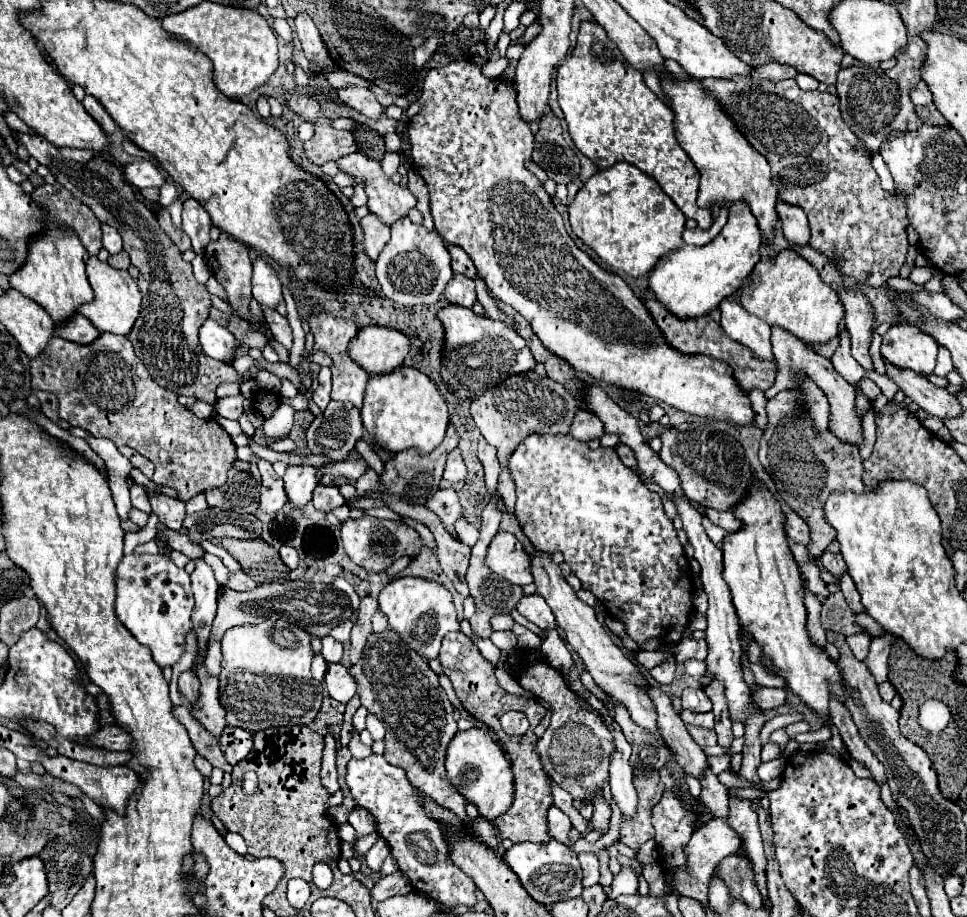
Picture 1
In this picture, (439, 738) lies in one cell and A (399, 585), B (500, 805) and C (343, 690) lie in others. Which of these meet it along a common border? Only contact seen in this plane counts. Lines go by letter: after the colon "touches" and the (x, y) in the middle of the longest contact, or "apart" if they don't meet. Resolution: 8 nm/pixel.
A: touches (408, 644)
B: touches (445, 769)
C: touches (355, 679)

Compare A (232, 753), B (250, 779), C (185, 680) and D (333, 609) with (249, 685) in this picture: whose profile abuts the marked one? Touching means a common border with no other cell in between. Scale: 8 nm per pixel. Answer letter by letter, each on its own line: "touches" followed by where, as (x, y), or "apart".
A: touches (240, 727)
B: apart
C: apart
D: touches (271, 620)

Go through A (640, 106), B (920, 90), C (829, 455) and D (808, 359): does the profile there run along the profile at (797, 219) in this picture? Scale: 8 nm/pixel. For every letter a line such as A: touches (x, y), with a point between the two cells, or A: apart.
A: apart
B: apart
C: apart
D: apart

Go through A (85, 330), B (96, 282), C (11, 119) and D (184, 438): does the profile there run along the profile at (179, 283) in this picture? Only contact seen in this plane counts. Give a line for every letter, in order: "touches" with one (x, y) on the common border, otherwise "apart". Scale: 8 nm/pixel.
A: apart
B: touches (139, 307)
C: touches (24, 133)
D: touches (147, 369)

